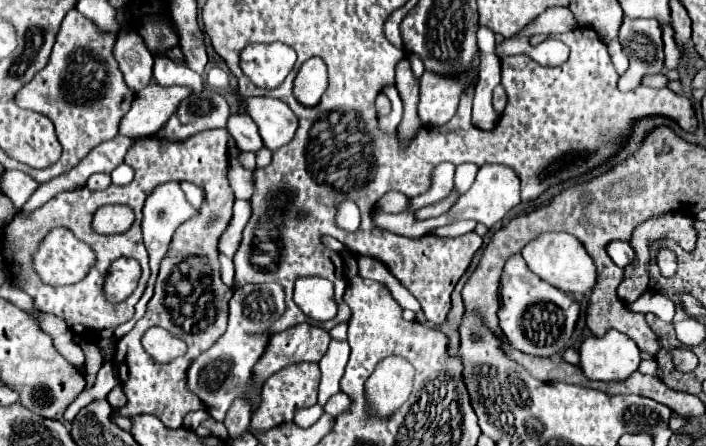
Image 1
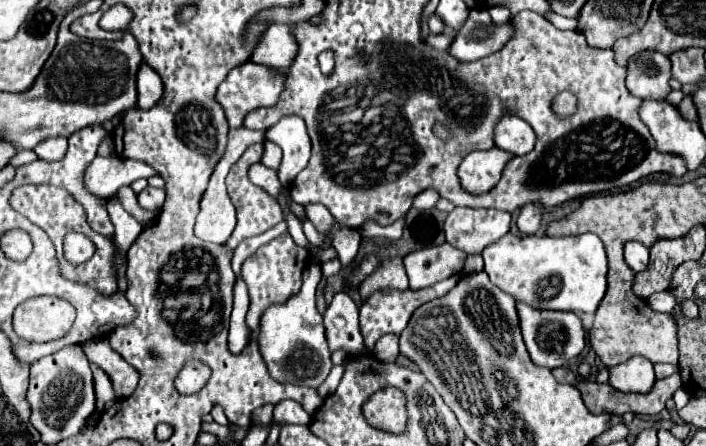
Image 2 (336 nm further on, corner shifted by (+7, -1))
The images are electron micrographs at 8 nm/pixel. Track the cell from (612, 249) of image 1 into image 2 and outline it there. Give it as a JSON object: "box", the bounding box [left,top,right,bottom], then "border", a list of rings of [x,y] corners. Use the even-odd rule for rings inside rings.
{"box":[625,242,649,272],"border":[[[627,242],[625,244],[625,262],[635,270],[641,272],[649,264],[649,248],[639,244],[639,242]]]}

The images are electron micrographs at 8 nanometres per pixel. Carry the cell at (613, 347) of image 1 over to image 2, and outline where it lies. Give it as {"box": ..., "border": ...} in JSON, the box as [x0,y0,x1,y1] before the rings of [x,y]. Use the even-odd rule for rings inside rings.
{"box":[609,356,655,394],"border":[[[631,356],[631,360],[617,364],[609,370],[609,384],[621,392],[639,392],[645,394],[655,382],[653,364],[643,356]]]}

